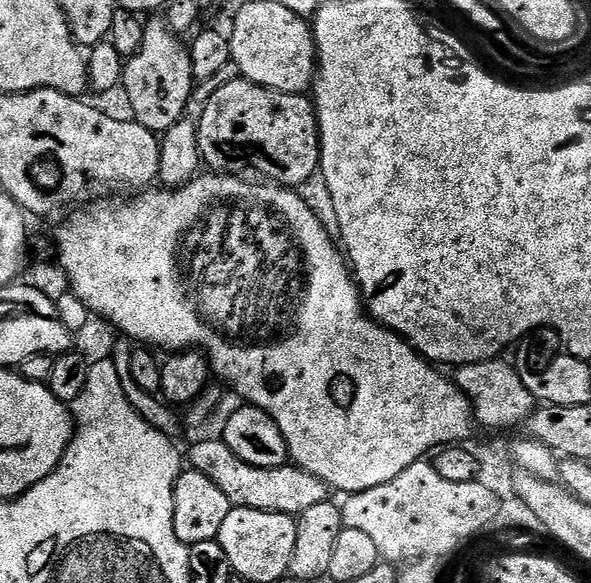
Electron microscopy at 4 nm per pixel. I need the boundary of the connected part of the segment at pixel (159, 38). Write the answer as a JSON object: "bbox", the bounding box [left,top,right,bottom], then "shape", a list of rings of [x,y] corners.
{"bbox":[122,18,194,134],"shape":[[[152,18],[144,25],[145,38],[136,55],[127,57],[122,77],[122,93],[132,107],[131,115],[146,130],[163,134],[185,119],[188,103],[194,100],[192,57],[181,37],[170,29],[167,19]]]}

